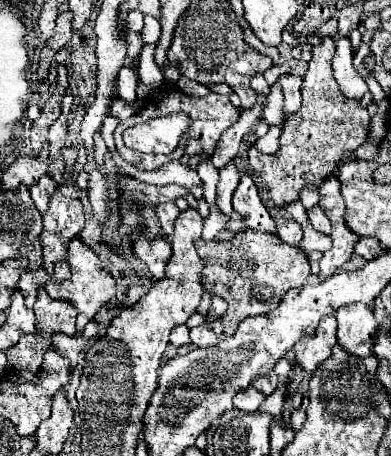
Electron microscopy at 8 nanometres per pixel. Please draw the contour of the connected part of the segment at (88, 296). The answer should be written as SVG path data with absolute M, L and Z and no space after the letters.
M74 238L70 244L68 244L68 264L70 264L70 270L72 270L72 276L64 282L54 282L54 284L48 284L46 286L46 292L50 298L56 298L56 300L66 300L70 304L76 306L78 310L78 322L76 322L76 330L82 332L84 326L98 314L98 310L116 294L116 282L114 278L102 270L102 262L100 258L96 256L96 252L84 244L82 240Z

